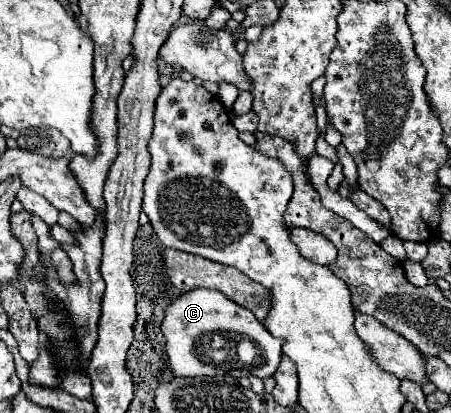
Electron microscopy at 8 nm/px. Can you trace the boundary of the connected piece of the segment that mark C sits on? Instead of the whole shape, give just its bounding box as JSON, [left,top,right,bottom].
[161,287,283,379]

